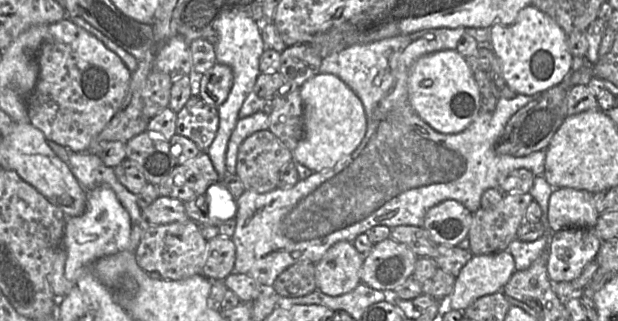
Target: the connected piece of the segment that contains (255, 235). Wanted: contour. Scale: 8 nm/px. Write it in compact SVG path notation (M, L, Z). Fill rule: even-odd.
M463 27L424 29L366 44L351 45L323 57L319 72L336 75L361 100L366 115L365 135L357 148L341 158L332 168L313 172L307 178L299 179L292 188L277 187L265 193L244 190L236 199L236 227L231 237L236 248L234 273L250 276L262 288L272 288L276 278L288 267L302 261L316 264L335 243L353 242L356 237L374 226L423 227L427 211L445 200L456 200L473 214L480 208L483 192L489 188L499 189L500 175L519 168L525 168L535 176L529 194L541 207L540 222L546 228L547 234L533 242L524 242L516 238L509 244L507 251L514 258L516 271L531 266L544 251L548 241L550 246L550 236L555 233L551 231L548 221L549 198L553 189L542 176L546 150L534 151L523 157L513 157L496 154L494 143L510 117L536 95L517 94L512 99L500 96L497 98L494 111L490 112L480 107L472 123L455 134L444 134L434 130L415 113L409 103L408 75L413 63L426 54L454 50L464 33Z

